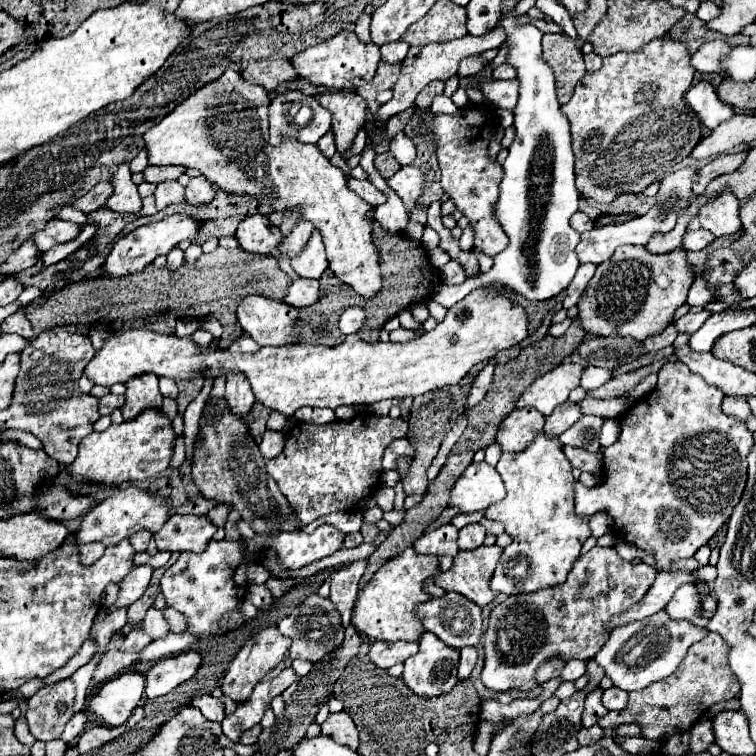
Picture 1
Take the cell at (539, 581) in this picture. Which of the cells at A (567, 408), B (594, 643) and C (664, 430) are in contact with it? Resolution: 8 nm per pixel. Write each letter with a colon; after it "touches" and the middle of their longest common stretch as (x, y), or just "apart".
A: touches (550, 434)
B: touches (547, 587)
C: touches (574, 503)

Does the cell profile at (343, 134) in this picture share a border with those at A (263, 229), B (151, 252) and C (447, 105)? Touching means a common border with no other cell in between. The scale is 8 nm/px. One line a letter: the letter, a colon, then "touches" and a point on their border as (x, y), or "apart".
A: apart
B: apart
C: apart

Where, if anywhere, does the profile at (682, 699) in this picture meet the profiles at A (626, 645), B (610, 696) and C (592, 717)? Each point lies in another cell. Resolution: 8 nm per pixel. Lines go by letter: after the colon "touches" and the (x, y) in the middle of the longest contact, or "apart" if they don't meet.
A: touches (675, 668)
B: touches (622, 707)
C: touches (600, 717)

